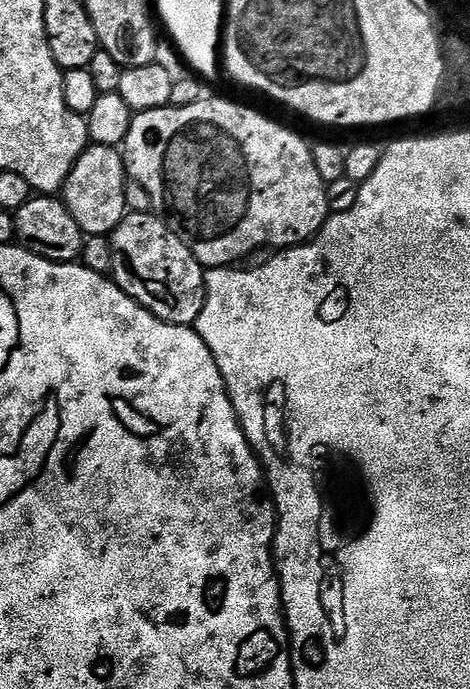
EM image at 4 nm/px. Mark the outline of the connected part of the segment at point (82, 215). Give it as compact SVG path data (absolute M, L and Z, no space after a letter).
M92 144L85 148L74 170L70 170L62 189L64 204L74 216L74 222L84 231L85 237L111 237L114 229L128 215L129 210L126 206L128 181L128 172L124 168L124 158L119 147Z

